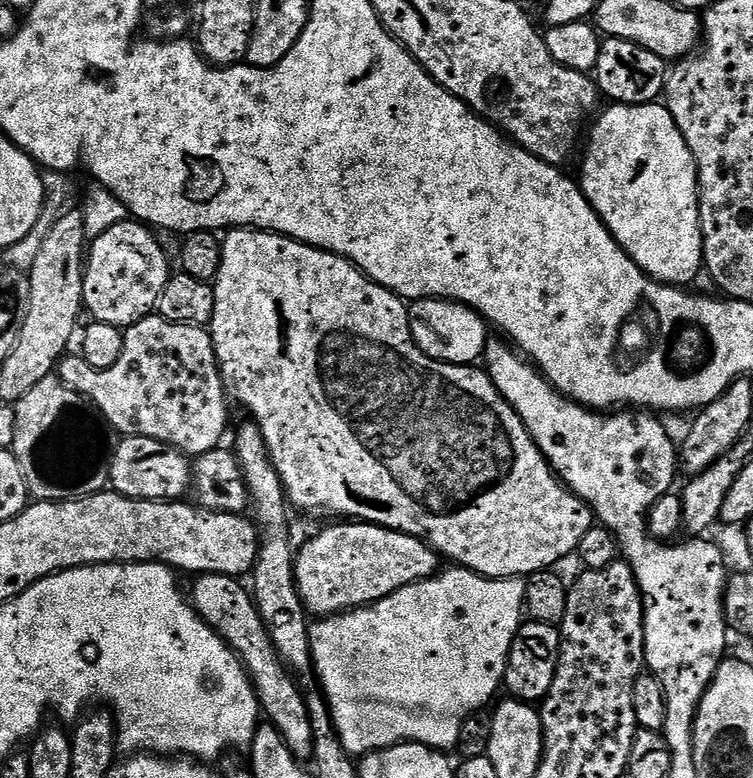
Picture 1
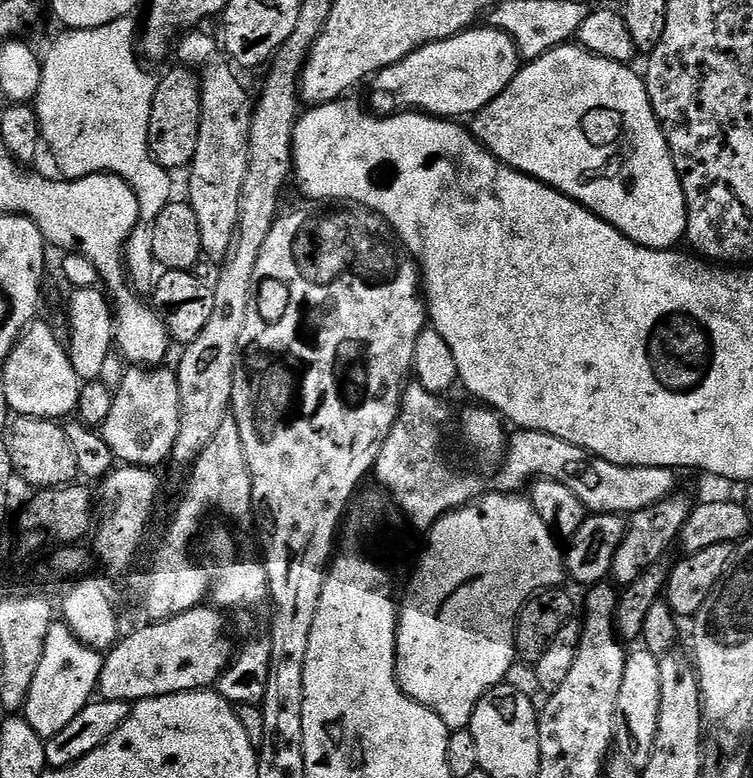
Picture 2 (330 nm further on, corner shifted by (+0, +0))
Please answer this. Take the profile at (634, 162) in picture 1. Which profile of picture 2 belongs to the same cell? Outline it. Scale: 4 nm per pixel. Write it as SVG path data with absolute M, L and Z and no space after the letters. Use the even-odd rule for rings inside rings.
M569 42L559 44L557 48L551 48L546 54L542 54L537 60L527 61L517 71L515 78L494 98L489 104L478 113L475 113L470 120L470 131L496 159L509 164L515 172L525 172L533 176L535 180L541 180L543 184L549 184L557 188L561 194L575 200L584 208L589 208L596 216L601 216L610 226L614 226L626 239L632 240L642 248L659 248L661 250L672 250L677 247L679 240L685 239L688 230L688 207L682 190L682 182L678 170L674 166L674 158L670 146L664 137L664 131L660 129L658 118L652 109L652 103L648 97L647 83L633 69L626 64L619 64L616 60L607 60L601 56L595 56L593 52L587 52L581 48L579 43Z

